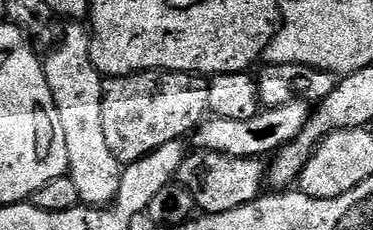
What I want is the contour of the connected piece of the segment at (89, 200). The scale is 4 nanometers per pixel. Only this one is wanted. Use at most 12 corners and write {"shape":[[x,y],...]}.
{"shape":[[73,20],[44,59],[82,203],[117,198],[103,137],[103,76]]}

